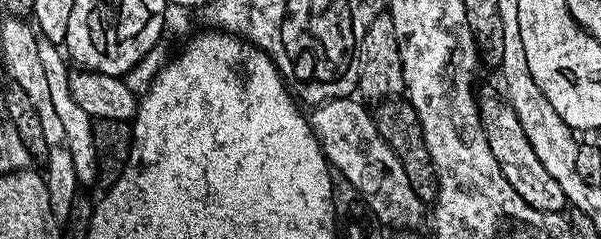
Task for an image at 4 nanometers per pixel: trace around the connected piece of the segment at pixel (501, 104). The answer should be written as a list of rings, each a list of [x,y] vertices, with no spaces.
[[[482,85],[478,89],[476,102],[481,116],[482,130],[486,134],[490,151],[498,167],[501,168],[502,175],[530,207],[537,208],[543,213],[562,213],[568,207],[568,201],[563,194],[561,184],[548,174],[543,162],[539,160],[525,136],[525,130],[517,119],[515,110],[499,92],[498,94],[491,87]]]

